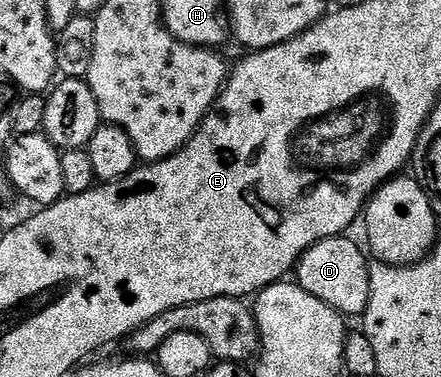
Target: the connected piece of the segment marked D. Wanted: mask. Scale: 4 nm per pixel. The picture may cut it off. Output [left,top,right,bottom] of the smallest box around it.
[296,236,372,316]

